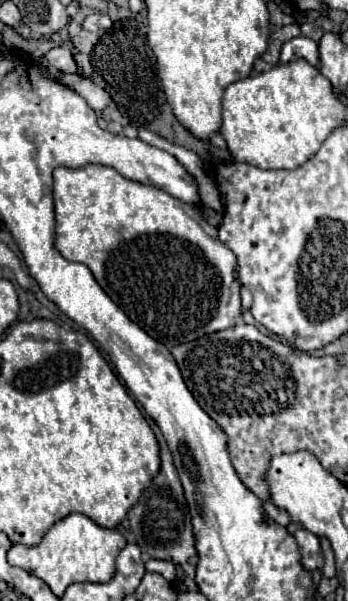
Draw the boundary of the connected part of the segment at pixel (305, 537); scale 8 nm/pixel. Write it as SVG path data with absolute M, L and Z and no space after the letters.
M298 529L294 533L298 545L300 545L300 555L302 555L302 563L304 568L309 571L320 569L324 565L324 555L320 549L320 538L314 533L310 533L308 529Z

